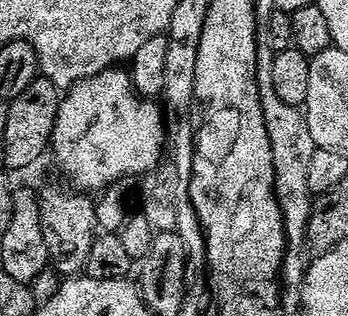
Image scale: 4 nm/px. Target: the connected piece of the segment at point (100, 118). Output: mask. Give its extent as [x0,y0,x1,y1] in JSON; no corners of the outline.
[50,67,166,191]

